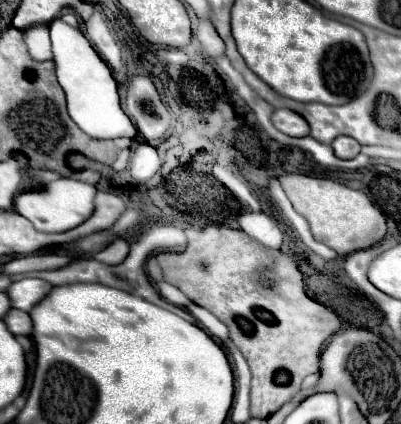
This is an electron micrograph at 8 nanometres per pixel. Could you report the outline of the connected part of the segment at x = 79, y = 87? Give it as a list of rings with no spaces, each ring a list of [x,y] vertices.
[[[57,18],[51,22],[51,42],[55,48],[57,80],[67,94],[67,110],[75,124],[91,138],[133,138],[137,130],[133,130],[131,120],[119,106],[117,82],[111,76],[109,66],[97,56],[83,32]]]

